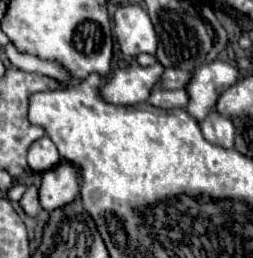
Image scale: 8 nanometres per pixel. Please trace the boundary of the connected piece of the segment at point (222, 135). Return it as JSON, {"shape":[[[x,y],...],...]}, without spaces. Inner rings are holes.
{"shape":[[[210,112],[198,124],[200,124],[200,130],[202,130],[202,134],[208,142],[218,144],[222,148],[232,148],[234,146],[234,126],[224,116],[220,116],[216,112]]]}

